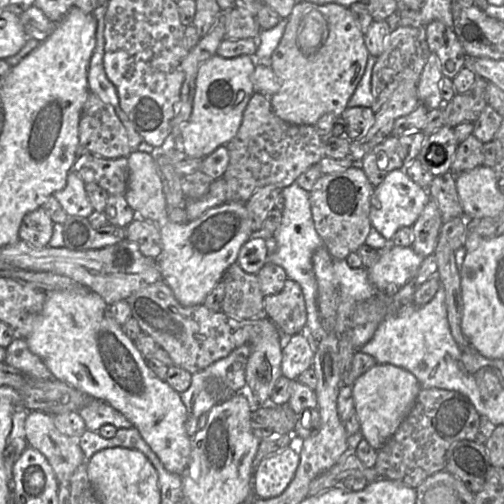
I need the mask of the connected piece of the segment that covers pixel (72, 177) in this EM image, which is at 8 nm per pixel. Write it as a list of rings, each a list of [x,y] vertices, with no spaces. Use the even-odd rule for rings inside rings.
[[[73,171],[68,174],[66,185],[53,195],[69,216],[87,218],[94,209],[87,197],[84,181]]]

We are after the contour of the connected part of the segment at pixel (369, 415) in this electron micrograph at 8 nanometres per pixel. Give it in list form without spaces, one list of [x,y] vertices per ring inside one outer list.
[[[377,364],[356,380],[353,385],[355,412],[363,437],[372,448],[380,450],[394,435],[413,408],[420,391],[420,383],[412,373],[392,364]]]

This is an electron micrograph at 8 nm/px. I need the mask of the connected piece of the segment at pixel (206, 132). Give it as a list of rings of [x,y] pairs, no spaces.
[[[216,54],[201,65],[196,78],[192,113],[180,132],[180,147],[186,154],[203,159],[228,144],[237,134],[244,110],[255,93],[252,82],[255,57],[223,58]]]

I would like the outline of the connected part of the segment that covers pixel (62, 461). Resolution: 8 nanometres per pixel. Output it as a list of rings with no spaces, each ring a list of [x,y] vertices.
[[[30,411],[25,420],[28,446],[40,451],[52,467],[58,484],[70,484],[76,468],[85,460],[77,439],[62,434],[55,426],[53,416]]]

